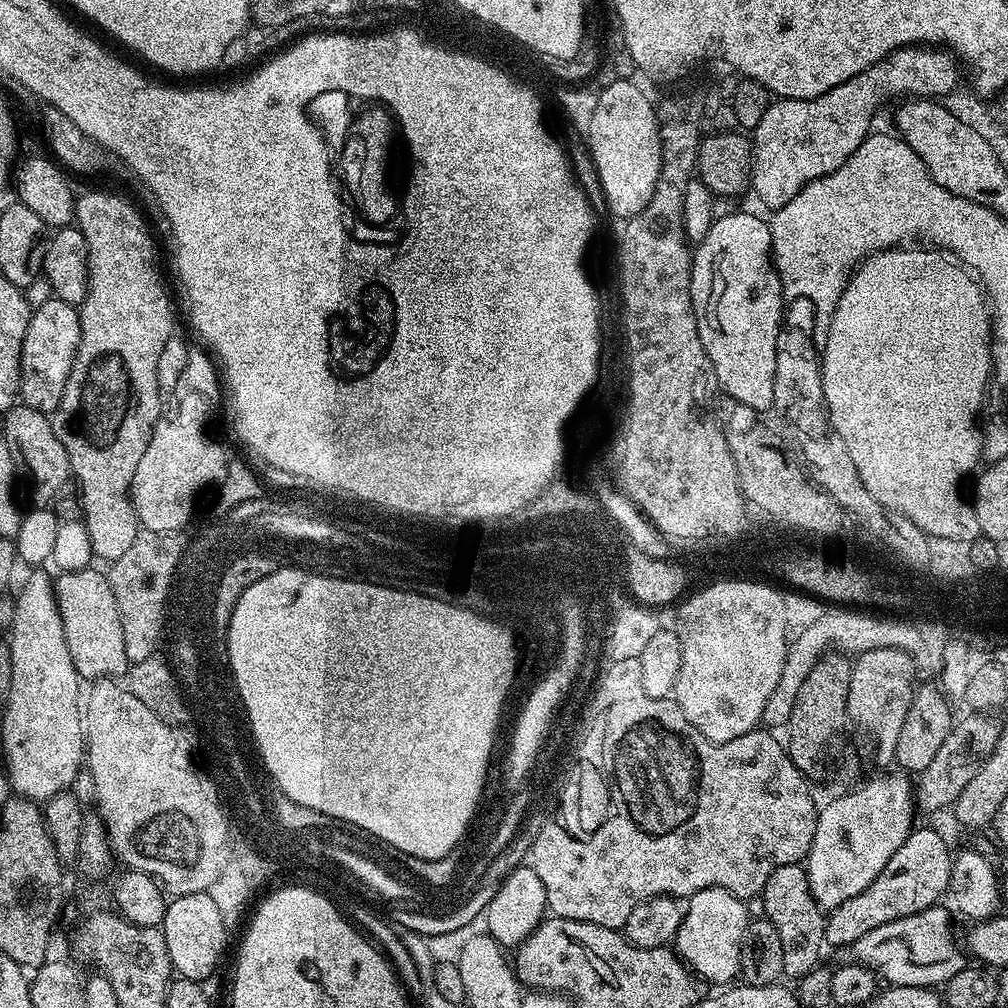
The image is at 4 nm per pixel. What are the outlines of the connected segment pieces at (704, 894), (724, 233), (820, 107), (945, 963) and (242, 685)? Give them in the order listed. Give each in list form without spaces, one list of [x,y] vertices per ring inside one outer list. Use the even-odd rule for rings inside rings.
[[[721,888],[698,890],[687,897],[682,926],[674,941],[674,951],[701,981],[728,986],[740,976],[742,942],[749,917],[745,901]]]
[[[734,210],[728,217],[713,219],[706,238],[692,252],[690,294],[702,346],[714,366],[717,385],[736,399],[737,405],[752,407],[758,414],[769,411],[774,399],[776,343],[785,319],[786,297],[772,259],[772,230],[767,219],[752,212]]]
[[[913,46],[911,48],[899,48],[894,50],[886,58],[882,58],[876,64],[872,64],[868,68],[864,68],[854,78],[850,78],[846,82],[842,82],[838,86],[834,86],[826,94],[822,94],[818,98],[810,98],[809,100],[786,100],[783,98],[773,99],[772,104],[766,110],[766,114],[762,114],[762,122],[758,122],[758,126],[751,133],[752,141],[752,183],[751,191],[756,191],[756,196],[762,203],[768,207],[768,210],[775,210],[786,206],[786,202],[790,202],[790,198],[794,198],[794,194],[798,194],[812,180],[817,180],[823,176],[830,175],[834,170],[838,170],[842,165],[852,157],[858,150],[858,146],[862,146],[862,142],[868,139],[873,131],[872,119],[876,116],[876,111],[883,106],[887,100],[899,101],[901,98],[943,98],[951,92],[957,91],[961,87],[960,84],[960,68],[957,57],[951,51],[945,50],[940,46]]]
[[[933,906],[918,914],[886,922],[877,929],[870,930],[848,947],[849,959],[864,965],[883,981],[885,985],[912,986],[935,989],[947,985],[966,966],[966,952],[956,945],[952,933],[949,909]]]
[[[285,567],[278,569],[268,577],[262,578],[257,584],[252,584],[238,598],[238,602],[232,611],[232,617],[228,623],[228,666],[232,673],[232,678],[236,686],[236,694],[239,703],[242,705],[242,712],[248,715],[248,724],[252,727],[252,732],[256,735],[255,751],[260,752],[263,768],[271,777],[273,783],[285,792],[294,802],[310,810],[318,811],[326,816],[332,816],[338,821],[343,821],[345,825],[353,829],[361,828],[364,832],[376,832],[376,836],[384,844],[389,844],[392,848],[397,848],[400,852],[405,852],[405,857],[416,857],[424,860],[436,860],[442,858],[449,852],[449,849],[457,847],[460,840],[465,839],[469,831],[472,815],[474,814],[474,802],[485,791],[484,775],[490,768],[490,761],[486,758],[486,744],[490,736],[488,735],[488,724],[494,720],[496,708],[500,708],[500,695],[502,695],[502,686],[508,685],[508,679],[511,677],[511,668],[515,665],[511,655],[510,637],[502,634],[502,629],[495,628],[486,623],[485,620],[475,619],[467,613],[464,607],[450,606],[446,601],[440,600],[437,595],[430,594],[424,600],[420,590],[405,590],[400,586],[389,586],[385,584],[370,584],[368,581],[355,583],[350,580],[343,580],[340,577],[330,577],[322,575],[306,574],[299,567]]]

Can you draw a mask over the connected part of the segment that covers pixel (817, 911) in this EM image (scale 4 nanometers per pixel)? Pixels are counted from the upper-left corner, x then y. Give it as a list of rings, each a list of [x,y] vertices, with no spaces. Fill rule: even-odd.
[[[803,863],[790,866],[778,866],[770,878],[766,878],[766,886],[762,893],[765,900],[766,919],[778,930],[778,938],[782,938],[782,966],[784,976],[799,982],[803,976],[810,974],[820,963],[820,951],[826,948],[824,942],[825,909],[814,902],[814,894],[810,894],[808,869]]]

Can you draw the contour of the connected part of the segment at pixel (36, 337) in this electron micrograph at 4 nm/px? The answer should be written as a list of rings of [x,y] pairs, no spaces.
[[[53,298],[38,306],[26,326],[26,338],[22,342],[19,399],[39,412],[55,412],[62,402],[62,390],[66,390],[66,378],[70,378],[79,345],[80,314],[77,305]]]

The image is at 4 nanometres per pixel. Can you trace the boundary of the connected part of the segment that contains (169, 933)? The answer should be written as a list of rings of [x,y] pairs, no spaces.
[[[199,892],[169,899],[162,931],[177,977],[207,982],[215,974],[216,967],[224,956],[224,947],[228,944],[230,928],[224,924],[221,911],[210,895]]]

